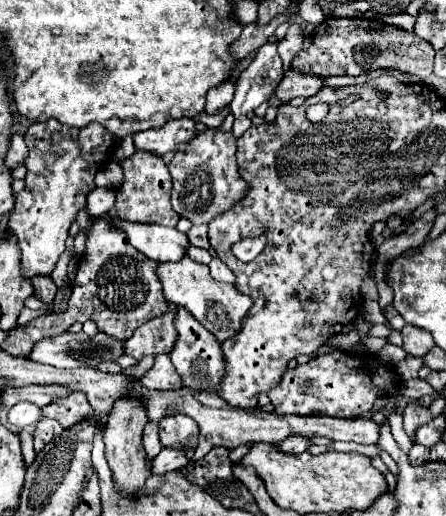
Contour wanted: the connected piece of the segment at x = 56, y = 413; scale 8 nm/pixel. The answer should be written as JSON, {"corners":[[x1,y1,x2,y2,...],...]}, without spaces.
{"corners":[[71,392,65,398,57,398,51,404,47,404,43,408,43,416,55,418,55,420,59,420,59,424,63,428,69,428,75,422,81,422,81,420,93,416,93,410,91,410,91,404,87,402,85,394]]}

